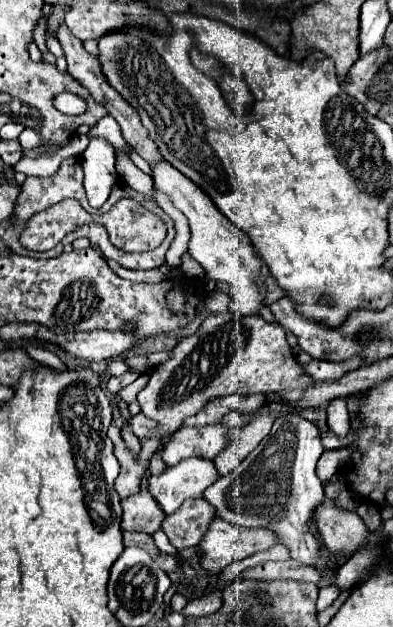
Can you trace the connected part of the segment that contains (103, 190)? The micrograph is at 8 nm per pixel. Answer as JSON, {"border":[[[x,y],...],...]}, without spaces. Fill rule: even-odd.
{"border":[[[90,137],[88,149],[82,153],[84,159],[84,187],[88,195],[90,207],[98,209],[110,195],[112,185],[118,181],[118,173],[114,169],[116,151],[104,137]]]}

